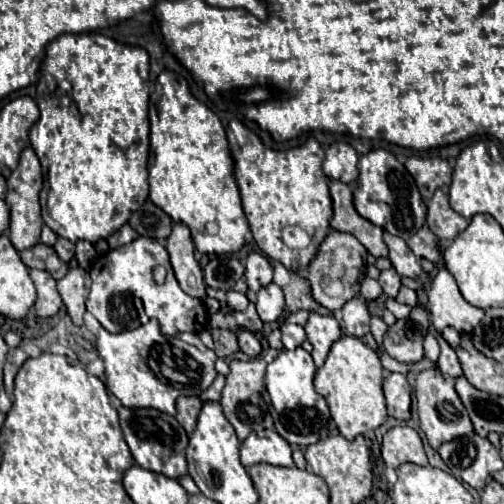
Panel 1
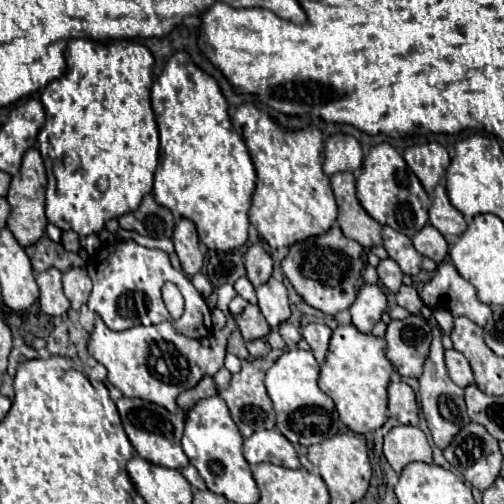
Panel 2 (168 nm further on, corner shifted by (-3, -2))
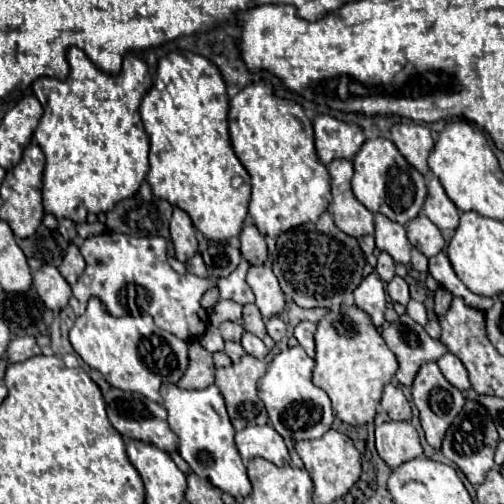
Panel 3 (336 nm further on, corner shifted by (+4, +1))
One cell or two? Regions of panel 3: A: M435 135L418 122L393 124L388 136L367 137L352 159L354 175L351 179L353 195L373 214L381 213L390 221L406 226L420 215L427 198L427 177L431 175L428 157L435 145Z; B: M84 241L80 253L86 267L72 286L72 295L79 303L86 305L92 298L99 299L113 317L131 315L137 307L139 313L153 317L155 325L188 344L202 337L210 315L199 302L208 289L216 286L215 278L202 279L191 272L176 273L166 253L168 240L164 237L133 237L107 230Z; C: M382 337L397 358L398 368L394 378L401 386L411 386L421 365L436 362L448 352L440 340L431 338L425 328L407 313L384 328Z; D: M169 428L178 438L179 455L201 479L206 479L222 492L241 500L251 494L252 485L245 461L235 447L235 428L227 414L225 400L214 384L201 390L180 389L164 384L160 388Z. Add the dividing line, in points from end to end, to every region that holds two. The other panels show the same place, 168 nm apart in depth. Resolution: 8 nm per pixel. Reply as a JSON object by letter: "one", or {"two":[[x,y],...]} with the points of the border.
{"A":{"two":[[388,135],[398,152],[426,177]]},"B":"one","C":"one","D":"one"}

